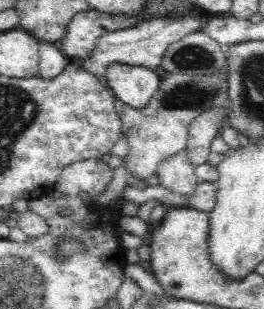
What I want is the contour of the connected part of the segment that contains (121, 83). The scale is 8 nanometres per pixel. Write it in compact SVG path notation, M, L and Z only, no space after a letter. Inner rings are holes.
M114 63L105 73L105 84L112 95L133 108L143 108L160 82L160 77L149 67Z

